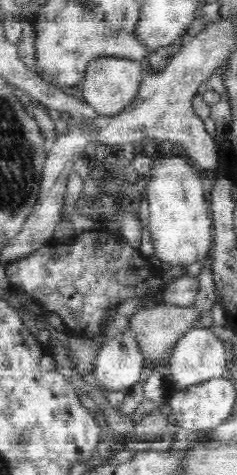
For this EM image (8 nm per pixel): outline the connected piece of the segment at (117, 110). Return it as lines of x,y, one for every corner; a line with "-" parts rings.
100,58
88,65
86,77
83,79
82,97
89,103
99,116
114,117
119,115
136,97
141,81
147,76
148,66
129,59

